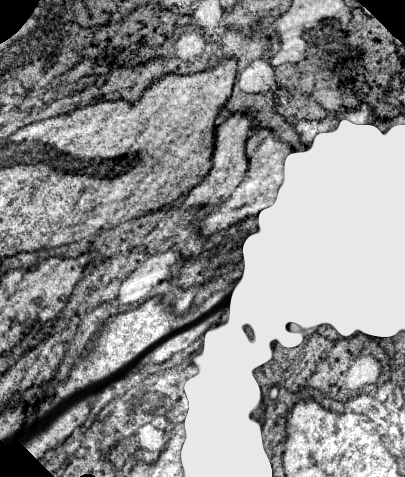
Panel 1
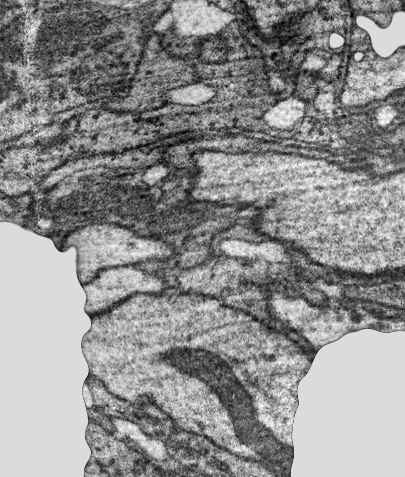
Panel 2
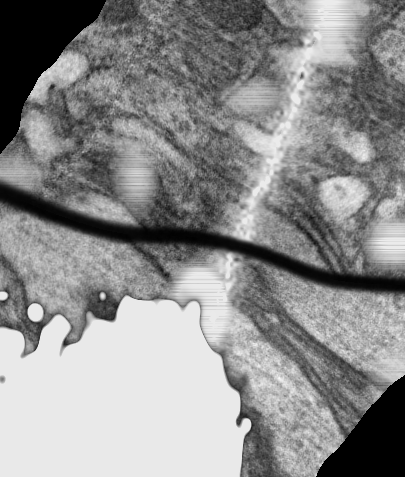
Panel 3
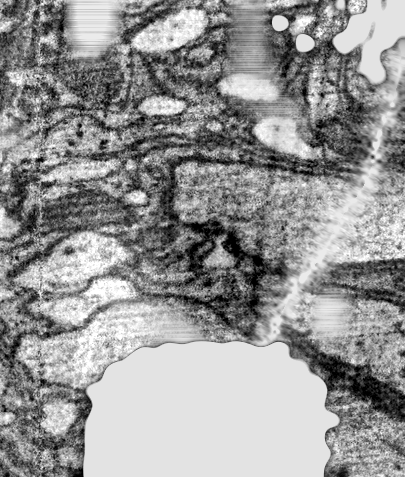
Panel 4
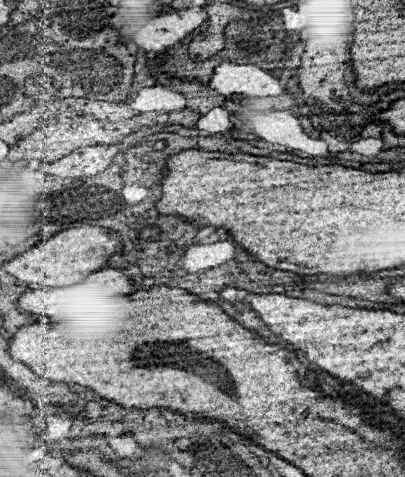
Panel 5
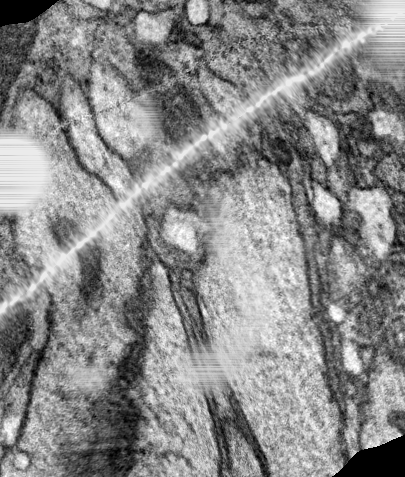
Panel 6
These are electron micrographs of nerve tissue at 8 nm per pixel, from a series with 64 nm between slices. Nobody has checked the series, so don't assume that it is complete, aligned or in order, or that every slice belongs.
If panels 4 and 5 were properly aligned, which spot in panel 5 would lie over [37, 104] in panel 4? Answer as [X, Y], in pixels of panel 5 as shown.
[41, 96]

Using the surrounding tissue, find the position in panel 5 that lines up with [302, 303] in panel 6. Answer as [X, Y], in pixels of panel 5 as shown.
[302, 170]

